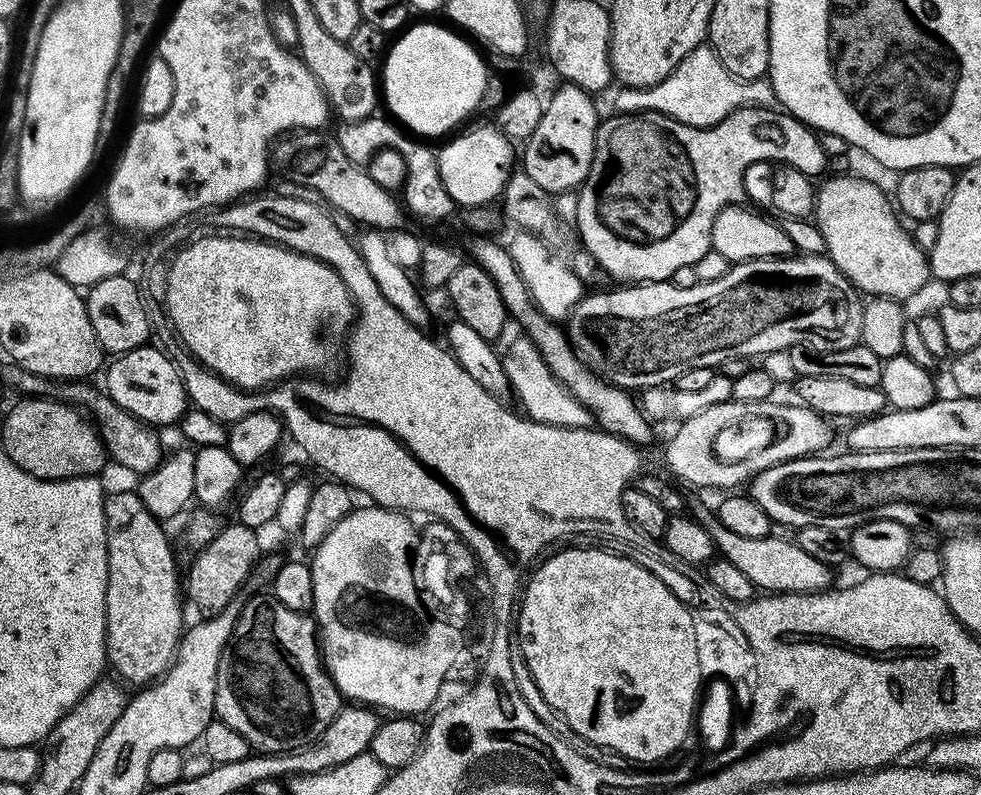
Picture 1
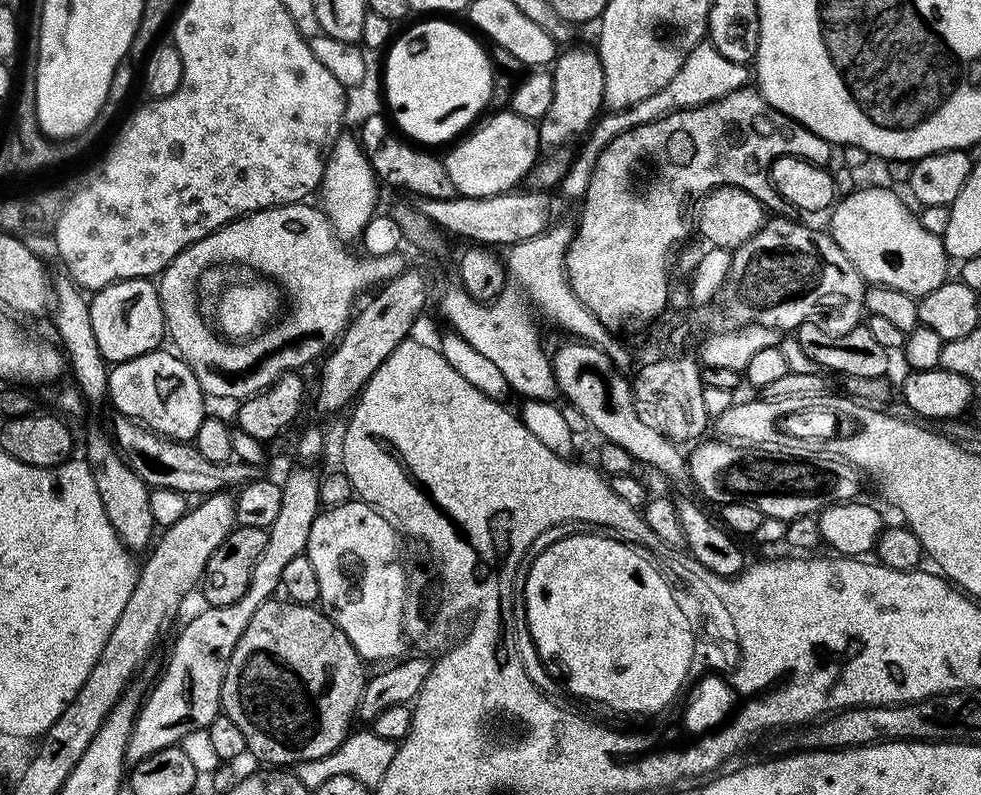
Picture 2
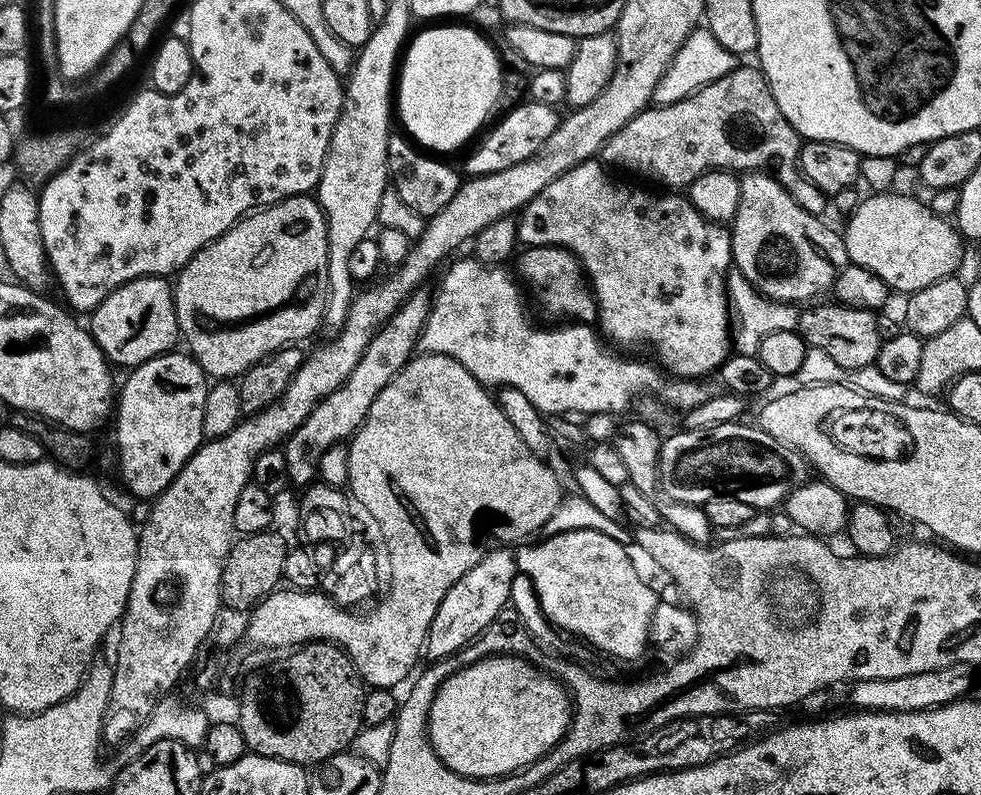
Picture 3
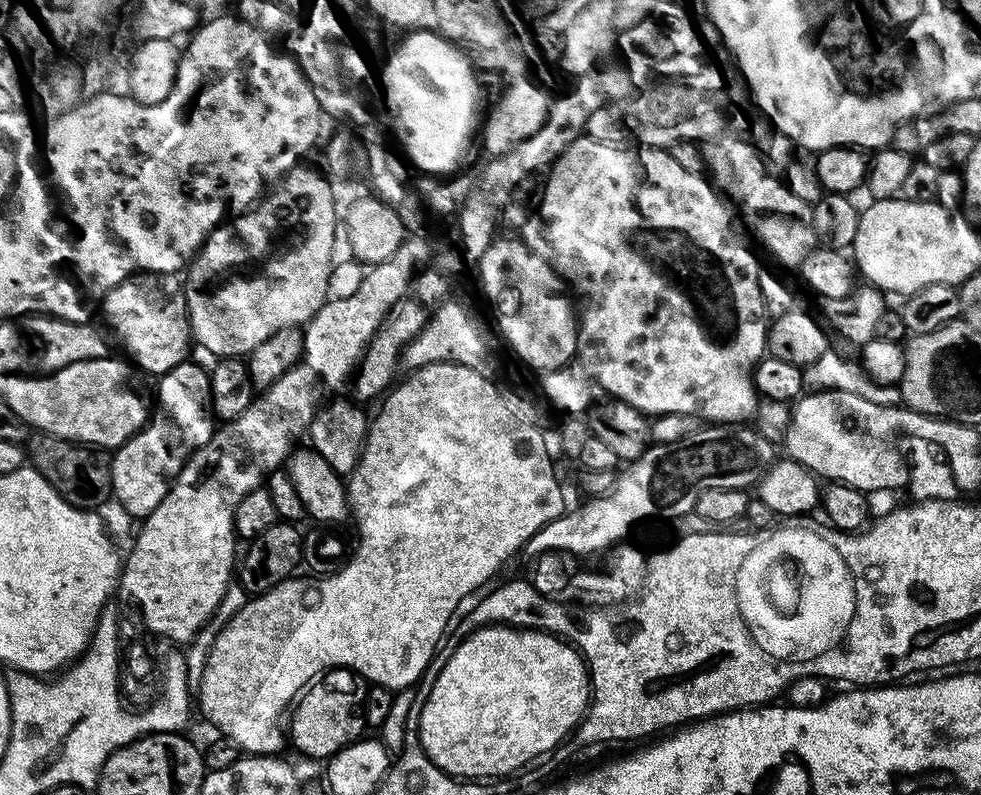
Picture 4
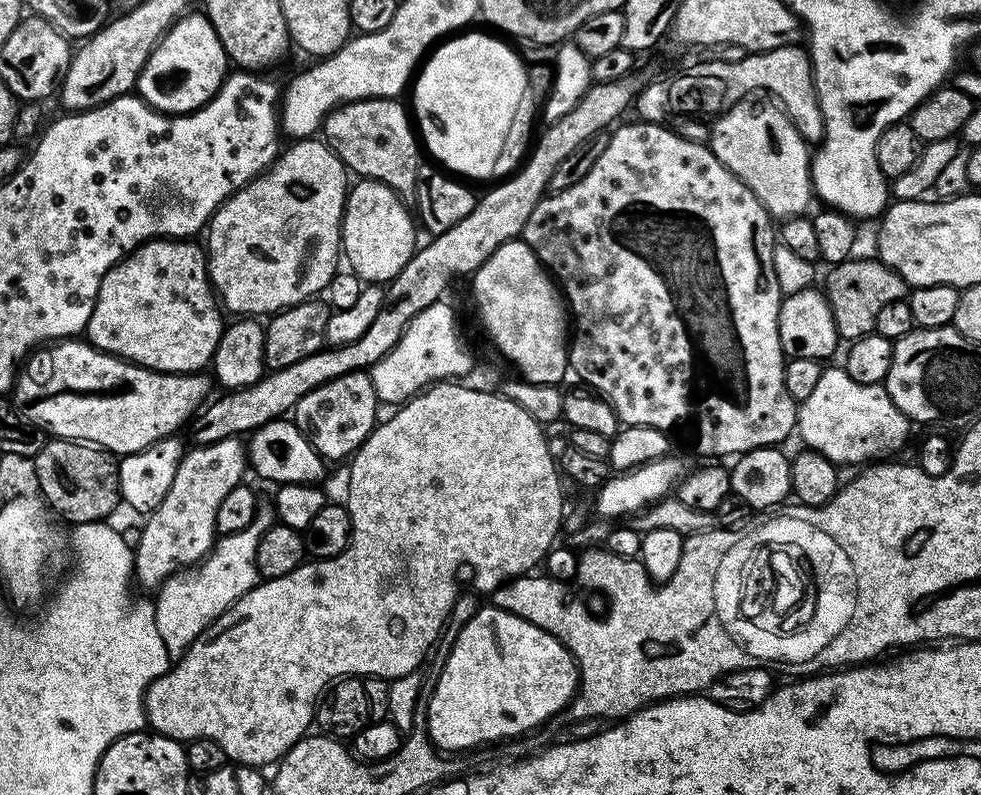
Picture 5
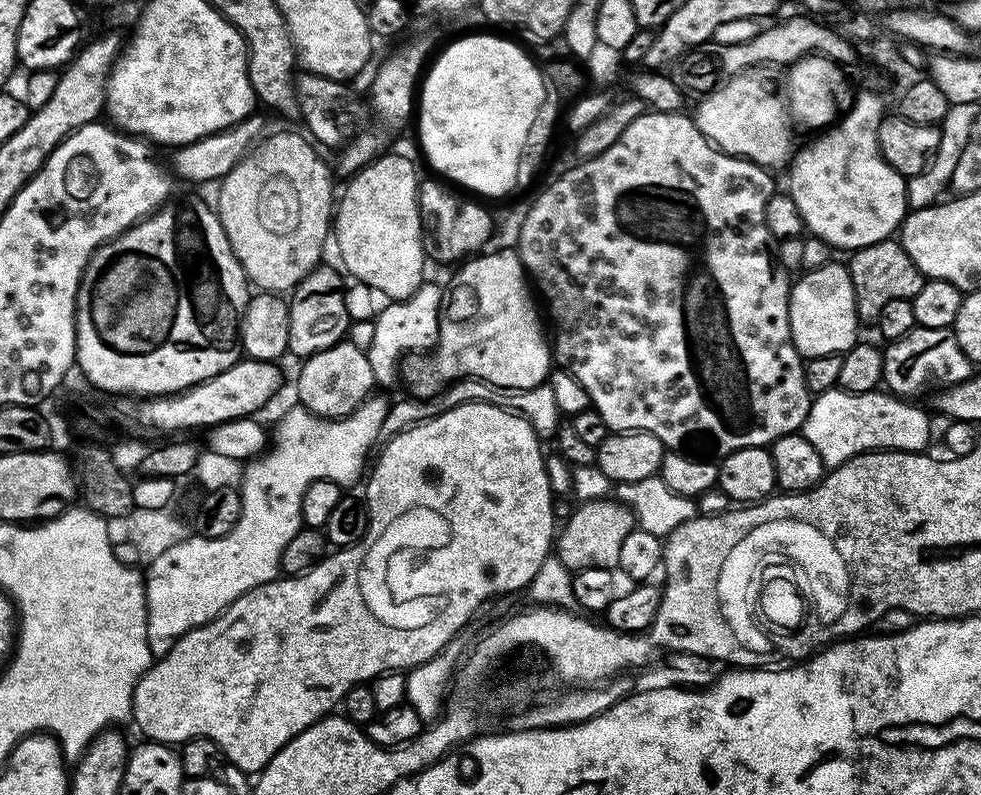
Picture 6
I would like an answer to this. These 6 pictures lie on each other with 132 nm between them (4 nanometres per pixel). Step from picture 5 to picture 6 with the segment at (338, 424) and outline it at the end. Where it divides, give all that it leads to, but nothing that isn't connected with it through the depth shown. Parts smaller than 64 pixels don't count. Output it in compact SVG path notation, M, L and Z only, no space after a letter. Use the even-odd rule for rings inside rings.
M345 338L340 343L307 357L296 376L296 396L299 407L327 420L349 416L361 402L373 395L377 387L374 370L370 370L367 351Z

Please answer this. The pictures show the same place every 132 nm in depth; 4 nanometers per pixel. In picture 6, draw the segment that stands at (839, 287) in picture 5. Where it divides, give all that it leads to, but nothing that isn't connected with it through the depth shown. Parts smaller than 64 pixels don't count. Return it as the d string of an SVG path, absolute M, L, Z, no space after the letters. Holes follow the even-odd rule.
M889 238L882 242L874 242L868 247L857 249L847 263L854 286L856 316L861 322L877 321L882 306L890 300L912 300L922 290L926 277L914 266L914 258L906 254L899 239Z

